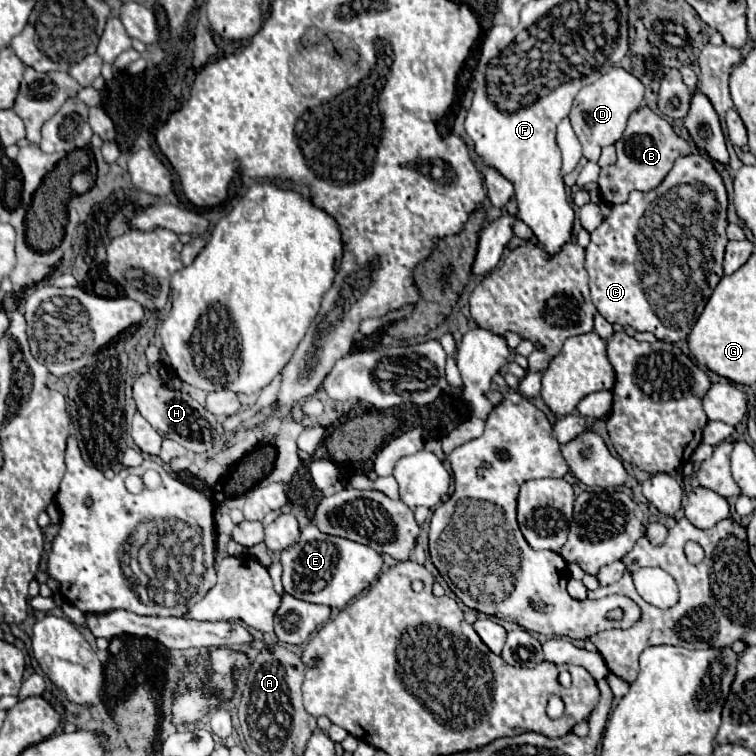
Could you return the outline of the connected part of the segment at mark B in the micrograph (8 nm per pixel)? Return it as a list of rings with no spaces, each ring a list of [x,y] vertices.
[[[643,108],[643,110],[637,110],[635,114],[631,114],[629,124],[623,132],[623,138],[619,142],[615,142],[615,148],[617,148],[617,162],[613,166],[603,168],[601,176],[599,176],[601,198],[607,204],[625,202],[633,190],[649,192],[649,190],[657,188],[665,180],[669,170],[673,168],[675,160],[679,156],[689,154],[689,144],[683,138],[679,138],[673,132],[673,128],[663,118],[653,114],[649,108]]]

